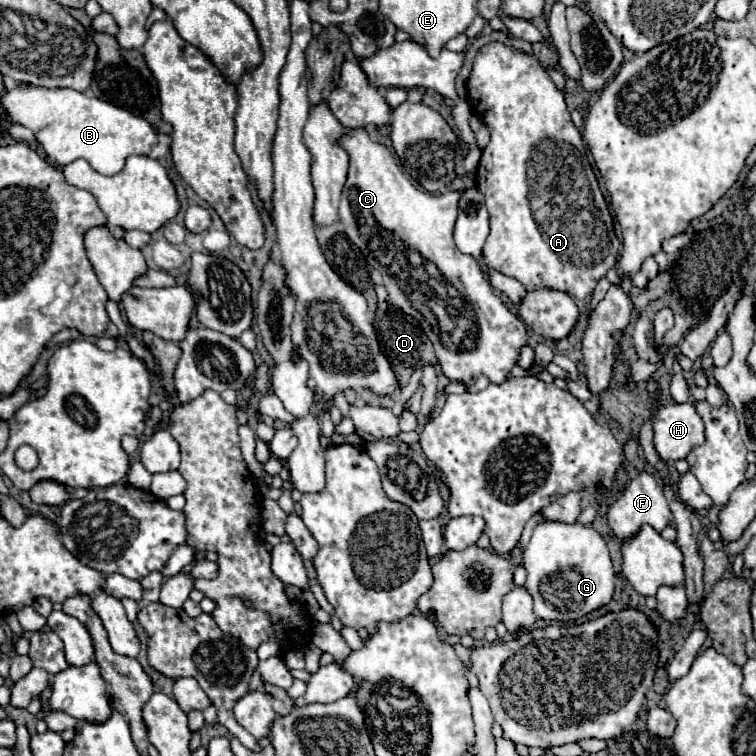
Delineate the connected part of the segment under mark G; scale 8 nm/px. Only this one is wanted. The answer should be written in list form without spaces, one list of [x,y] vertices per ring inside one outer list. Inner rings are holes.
[[[541,522],[523,552],[523,566],[527,570],[525,590],[533,598],[533,610],[541,620],[557,620],[571,624],[589,612],[605,606],[613,598],[615,572],[609,550],[601,534],[579,522]]]

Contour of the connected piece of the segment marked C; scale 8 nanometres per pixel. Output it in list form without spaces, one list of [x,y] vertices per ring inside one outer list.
[[[345,128],[343,136],[337,140],[341,148],[349,154],[349,174],[343,188],[343,200],[339,206],[339,220],[345,228],[345,234],[351,242],[359,242],[361,250],[367,252],[371,228],[381,226],[397,234],[407,246],[415,248],[425,260],[433,262],[441,274],[459,290],[461,298],[465,298],[477,316],[477,344],[469,348],[469,352],[449,352],[441,340],[437,340],[435,332],[429,332],[429,340],[433,342],[435,354],[439,358],[439,366],[443,374],[451,382],[469,384],[477,376],[485,374],[493,384],[503,384],[515,366],[517,350],[527,344],[527,328],[513,314],[505,302],[493,292],[489,280],[479,270],[475,258],[461,254],[453,242],[453,228],[457,220],[457,200],[461,200],[461,192],[447,192],[439,196],[431,196],[415,185],[409,174],[403,172],[401,164],[393,158],[393,154],[379,142],[369,138],[367,128]]]

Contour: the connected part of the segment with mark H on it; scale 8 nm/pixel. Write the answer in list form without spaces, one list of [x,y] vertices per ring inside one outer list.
[[[691,402],[663,404],[653,418],[655,450],[667,464],[685,458],[693,446],[705,442],[703,420]]]

